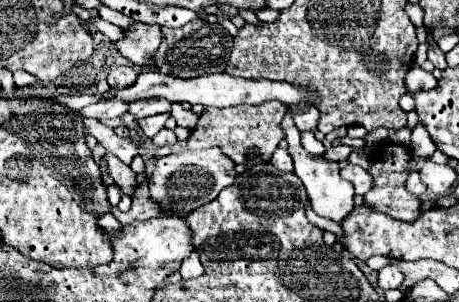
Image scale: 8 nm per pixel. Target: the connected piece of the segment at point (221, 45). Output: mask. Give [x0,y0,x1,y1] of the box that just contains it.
[153,19,233,79]

